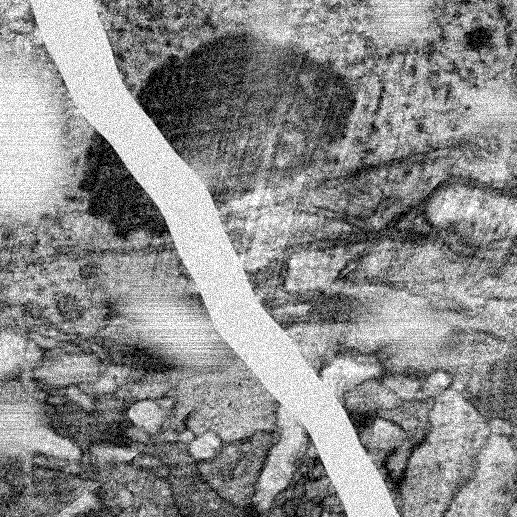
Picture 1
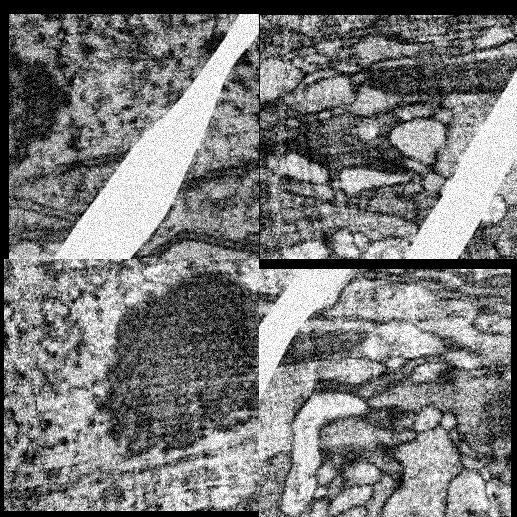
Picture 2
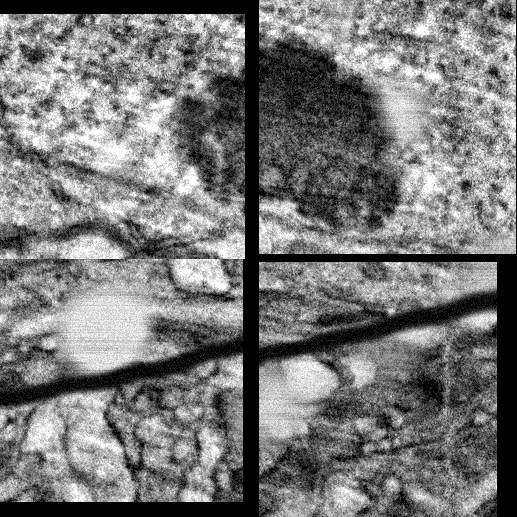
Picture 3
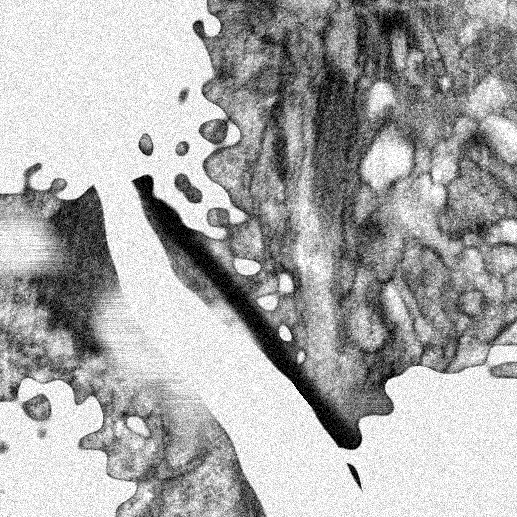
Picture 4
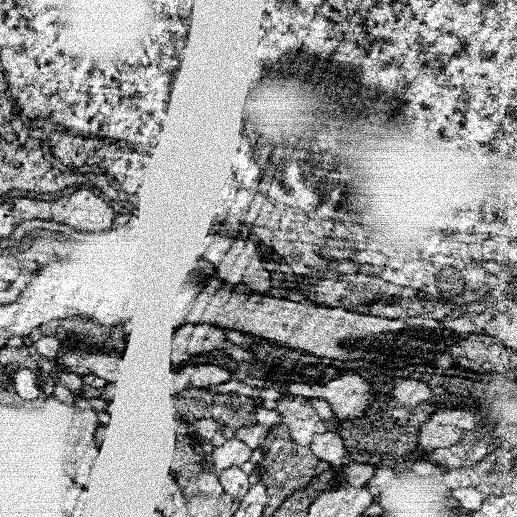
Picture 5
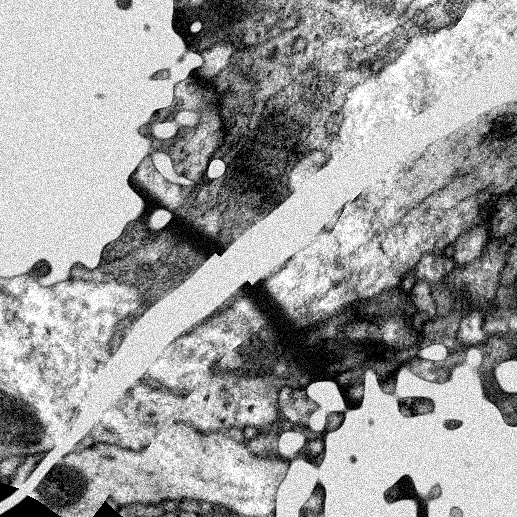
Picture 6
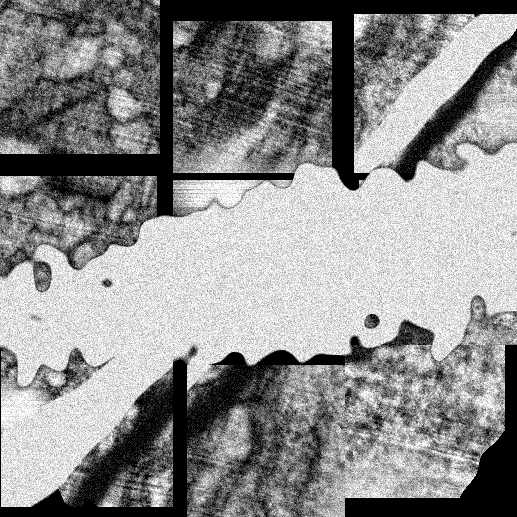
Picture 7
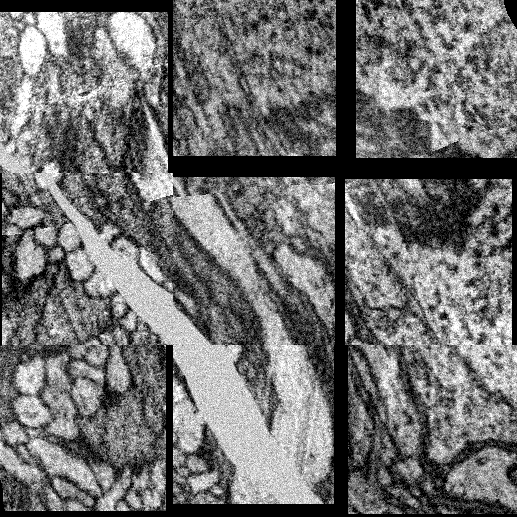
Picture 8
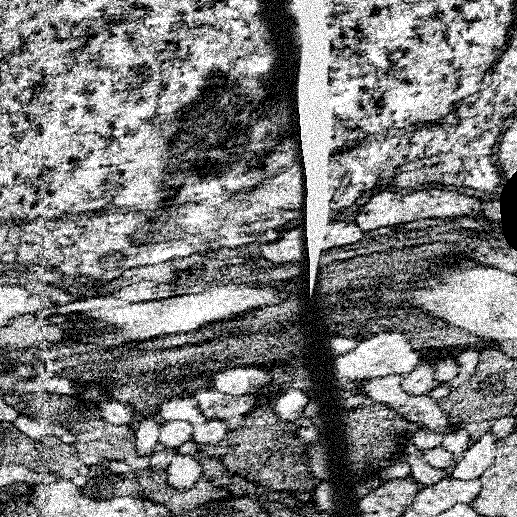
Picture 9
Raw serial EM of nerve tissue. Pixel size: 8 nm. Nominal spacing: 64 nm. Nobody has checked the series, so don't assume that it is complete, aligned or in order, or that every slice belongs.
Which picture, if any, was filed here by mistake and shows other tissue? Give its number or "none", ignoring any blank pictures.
6

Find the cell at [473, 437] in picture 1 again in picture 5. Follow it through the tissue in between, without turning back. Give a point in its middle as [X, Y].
[81, 460]

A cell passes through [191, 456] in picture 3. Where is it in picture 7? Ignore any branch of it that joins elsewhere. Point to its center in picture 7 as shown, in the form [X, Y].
[52, 218]

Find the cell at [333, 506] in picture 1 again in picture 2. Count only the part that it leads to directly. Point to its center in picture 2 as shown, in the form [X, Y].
[355, 516]

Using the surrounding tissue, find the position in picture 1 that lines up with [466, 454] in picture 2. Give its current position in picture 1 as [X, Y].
[483, 412]

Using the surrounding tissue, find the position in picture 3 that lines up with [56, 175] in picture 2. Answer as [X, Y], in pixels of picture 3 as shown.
[171, 202]

